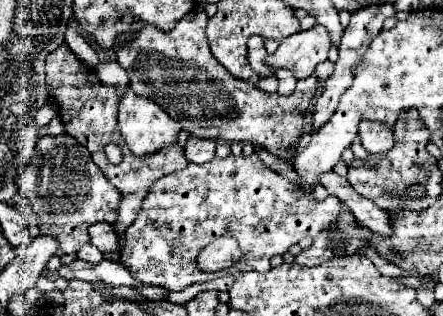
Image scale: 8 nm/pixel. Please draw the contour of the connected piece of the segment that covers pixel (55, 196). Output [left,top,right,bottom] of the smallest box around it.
[17,133,123,253]

